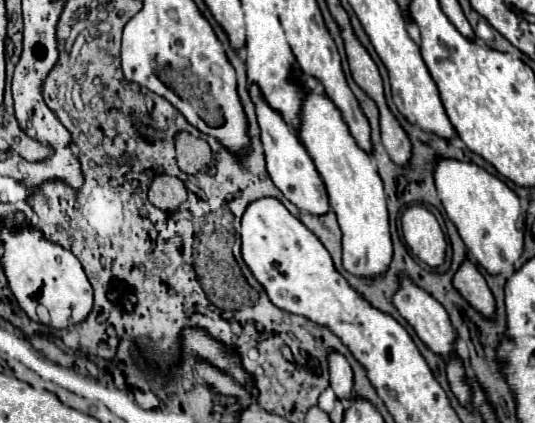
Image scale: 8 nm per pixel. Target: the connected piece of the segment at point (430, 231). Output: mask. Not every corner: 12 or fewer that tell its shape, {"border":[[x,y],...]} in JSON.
{"border":[[408,207],[402,235],[412,253],[436,269],[446,239],[436,217]]}

